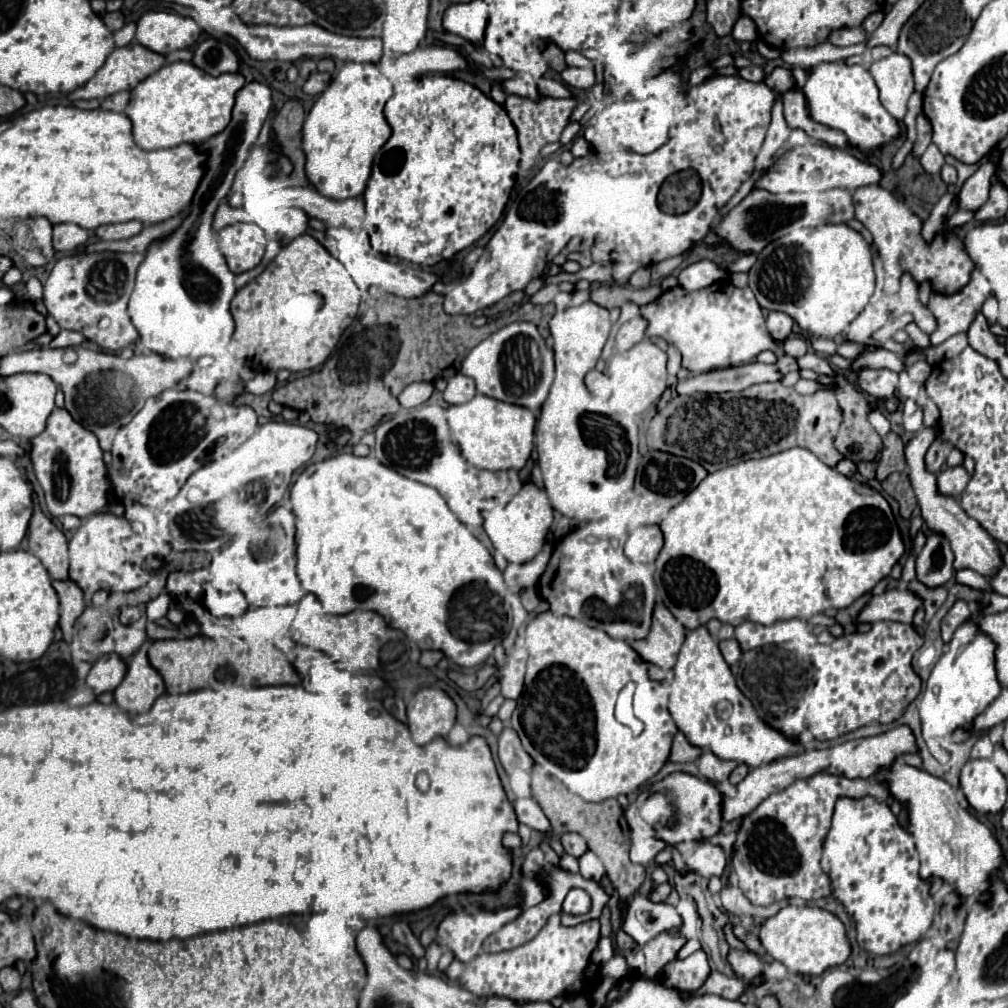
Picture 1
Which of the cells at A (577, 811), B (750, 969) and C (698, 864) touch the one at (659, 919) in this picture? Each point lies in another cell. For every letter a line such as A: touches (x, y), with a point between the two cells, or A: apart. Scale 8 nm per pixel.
A: touches (632, 896)
B: apart
C: apart

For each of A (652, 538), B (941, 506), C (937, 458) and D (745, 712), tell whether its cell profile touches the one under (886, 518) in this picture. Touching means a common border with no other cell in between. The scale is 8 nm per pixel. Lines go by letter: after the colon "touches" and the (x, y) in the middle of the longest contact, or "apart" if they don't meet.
A: touches (663, 541)
B: apart
C: apart
D: touches (695, 629)

